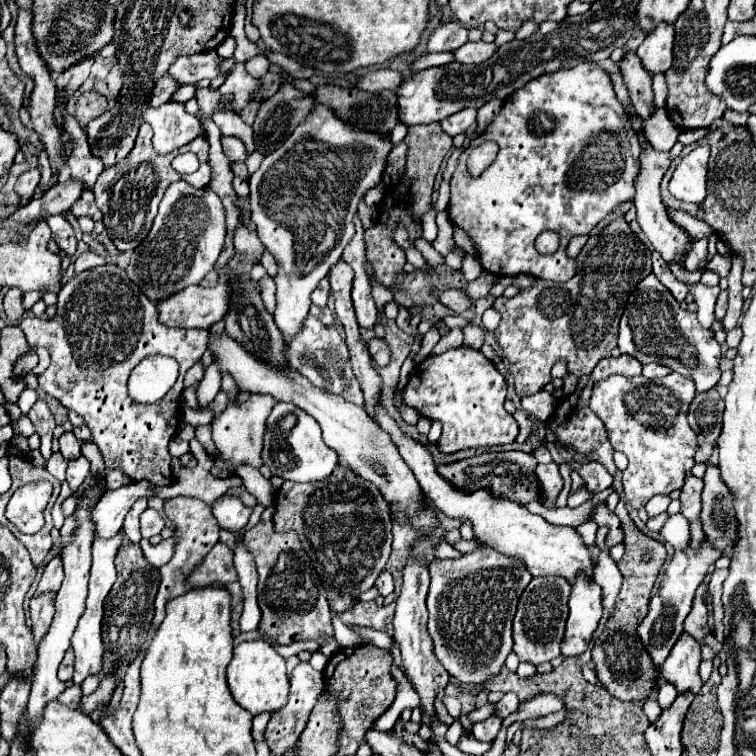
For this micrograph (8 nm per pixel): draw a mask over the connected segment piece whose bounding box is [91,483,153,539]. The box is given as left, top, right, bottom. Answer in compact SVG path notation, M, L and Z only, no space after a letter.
M129 483L121 489L107 491L103 499L95 505L91 513L91 523L93 523L93 533L95 537L115 537L123 525L123 519L131 505L139 497L151 497L153 495L153 485L151 483Z

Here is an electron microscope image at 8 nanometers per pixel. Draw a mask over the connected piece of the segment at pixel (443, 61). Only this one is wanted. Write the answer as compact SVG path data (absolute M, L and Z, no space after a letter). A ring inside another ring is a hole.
M429 53L429 55L421 55L415 59L415 65L413 65L413 71L419 71L419 69L425 69L425 67L437 67L437 65L447 65L451 63L455 57L453 53Z

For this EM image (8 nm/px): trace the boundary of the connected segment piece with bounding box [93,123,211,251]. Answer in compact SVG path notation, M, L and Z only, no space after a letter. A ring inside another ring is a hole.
M141 123L133 151L125 159L121 159L121 163L105 169L99 175L99 179L95 183L95 189L93 189L95 203L103 213L105 229L107 229L111 241L115 243L115 247L119 251L131 251L145 239L145 235L149 233L149 229L153 225L153 219L157 215L157 205L163 197L165 187L169 187L177 179L185 179L193 187L205 187L205 185L209 185L209 179L211 179L211 167L207 163L209 143L207 143L205 135L197 137L193 143L189 143L181 149L175 149L167 155L155 153L153 145L151 145L151 137L153 137L153 129L149 127L149 123ZM187 151L193 151L199 157L201 167L193 175L179 175L177 171L173 171L171 161L177 155L187 153Z

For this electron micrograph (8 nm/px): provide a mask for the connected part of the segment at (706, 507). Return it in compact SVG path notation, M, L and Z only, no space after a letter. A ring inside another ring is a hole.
M707 467L703 481L703 531L717 549L729 553L737 539L737 519L733 519L733 497L729 495L725 483L721 483L717 467Z

